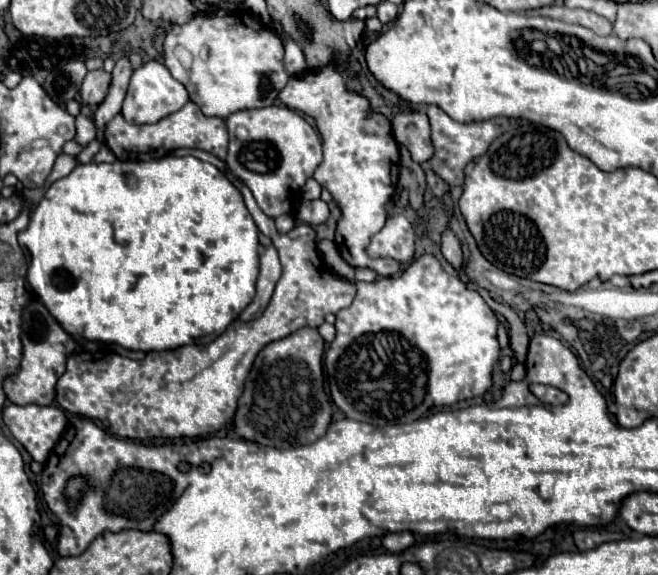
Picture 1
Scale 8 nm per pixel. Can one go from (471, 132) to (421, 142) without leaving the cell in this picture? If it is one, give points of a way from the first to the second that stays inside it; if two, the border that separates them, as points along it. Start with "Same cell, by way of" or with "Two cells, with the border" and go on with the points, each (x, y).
Two cells, with the border (424, 110), (427, 114), (430, 123), (430, 136), (434, 147), (433, 158), (428, 163)

